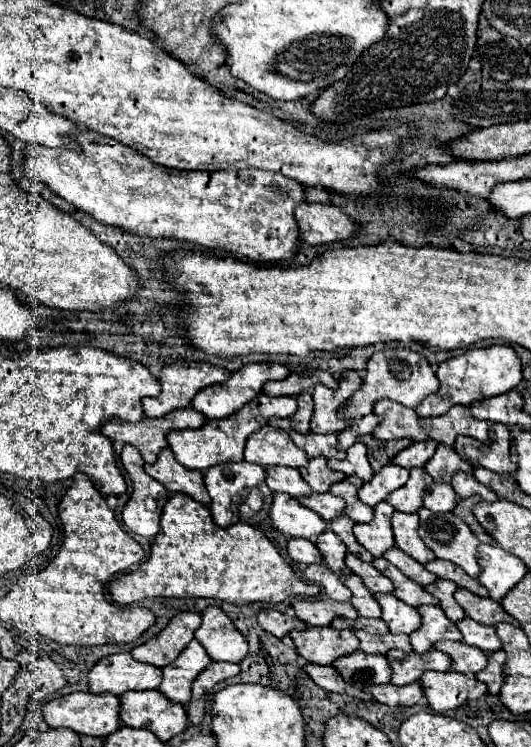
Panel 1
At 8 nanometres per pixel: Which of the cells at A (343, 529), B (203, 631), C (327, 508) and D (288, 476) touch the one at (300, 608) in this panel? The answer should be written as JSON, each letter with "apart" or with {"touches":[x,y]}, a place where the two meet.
{"A":"apart","B":"apart","C":"apart","D":"apart"}

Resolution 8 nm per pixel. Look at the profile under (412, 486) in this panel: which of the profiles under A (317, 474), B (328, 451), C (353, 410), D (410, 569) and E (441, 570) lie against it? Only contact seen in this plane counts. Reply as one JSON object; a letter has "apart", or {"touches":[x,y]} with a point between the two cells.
{"A":"apart","B":"apart","C":"apart","D":"apart","E":"apart"}

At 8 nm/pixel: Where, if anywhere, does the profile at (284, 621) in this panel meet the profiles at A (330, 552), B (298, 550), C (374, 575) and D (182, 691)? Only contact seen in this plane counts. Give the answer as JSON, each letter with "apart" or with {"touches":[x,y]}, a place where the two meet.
{"A":"apart","B":"apart","C":"apart","D":"apart"}

